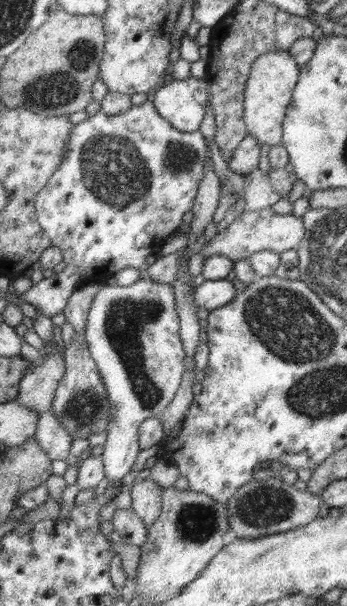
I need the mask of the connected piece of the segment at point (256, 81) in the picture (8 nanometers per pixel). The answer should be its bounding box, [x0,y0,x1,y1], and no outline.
[244,51,299,145]

